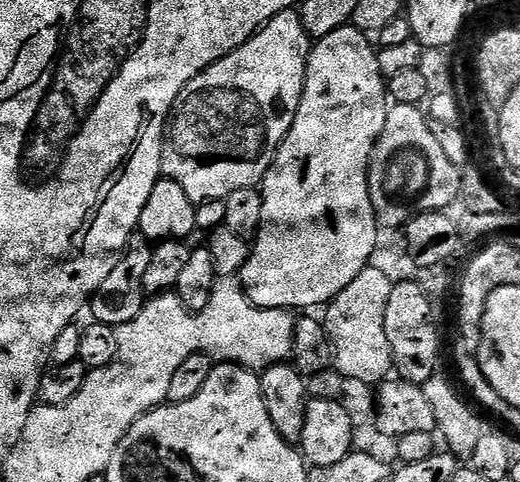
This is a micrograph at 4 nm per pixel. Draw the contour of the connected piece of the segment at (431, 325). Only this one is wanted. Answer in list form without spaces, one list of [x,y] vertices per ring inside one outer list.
[[[397,281],[390,292],[390,304],[386,304],[386,340],[390,340],[395,373],[403,381],[417,384],[431,380],[440,362],[440,318],[429,291],[421,286]]]

